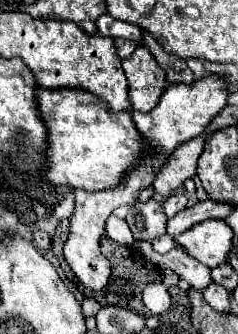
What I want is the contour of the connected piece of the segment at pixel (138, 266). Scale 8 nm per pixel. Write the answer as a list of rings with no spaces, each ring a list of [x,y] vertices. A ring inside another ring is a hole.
[[[110,237],[100,239],[100,243],[102,243],[102,253],[104,253],[104,255],[110,259],[110,263],[112,263],[112,275],[110,275],[108,287],[104,287],[104,289],[98,291],[98,293],[88,291],[88,289],[84,289],[84,287],[80,287],[80,291],[82,291],[86,297],[92,297],[92,299],[96,299],[96,301],[102,303],[102,305],[126,307],[126,309],[136,311],[138,315],[150,317],[150,311],[148,311],[146,305],[142,303],[142,291],[144,291],[144,287],[146,287],[148,283],[152,283],[152,281],[160,283],[160,281],[162,281],[160,269],[158,269],[154,263],[146,261],[136,249],[132,249],[132,247],[124,247],[124,245],[116,243],[116,241],[112,241]]]

